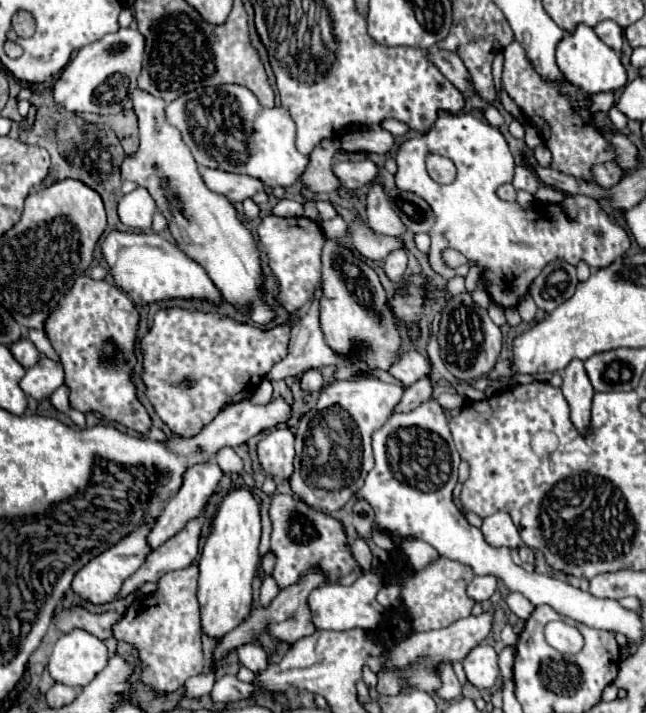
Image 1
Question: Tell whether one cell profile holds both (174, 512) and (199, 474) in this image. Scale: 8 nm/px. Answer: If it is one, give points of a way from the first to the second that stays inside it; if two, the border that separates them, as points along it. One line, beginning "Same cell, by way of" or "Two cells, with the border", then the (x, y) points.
Same cell, by way of (185, 493)

